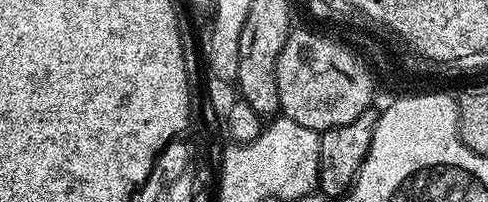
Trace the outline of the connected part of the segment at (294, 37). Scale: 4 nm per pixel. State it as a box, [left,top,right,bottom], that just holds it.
[277,30,372,132]

